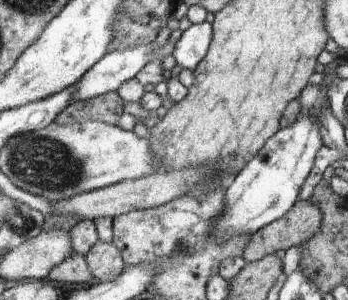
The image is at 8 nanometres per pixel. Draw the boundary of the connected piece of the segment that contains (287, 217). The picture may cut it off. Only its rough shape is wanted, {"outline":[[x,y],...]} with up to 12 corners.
{"outline":[[312,201],[251,235],[241,256],[252,262],[320,231]]}

